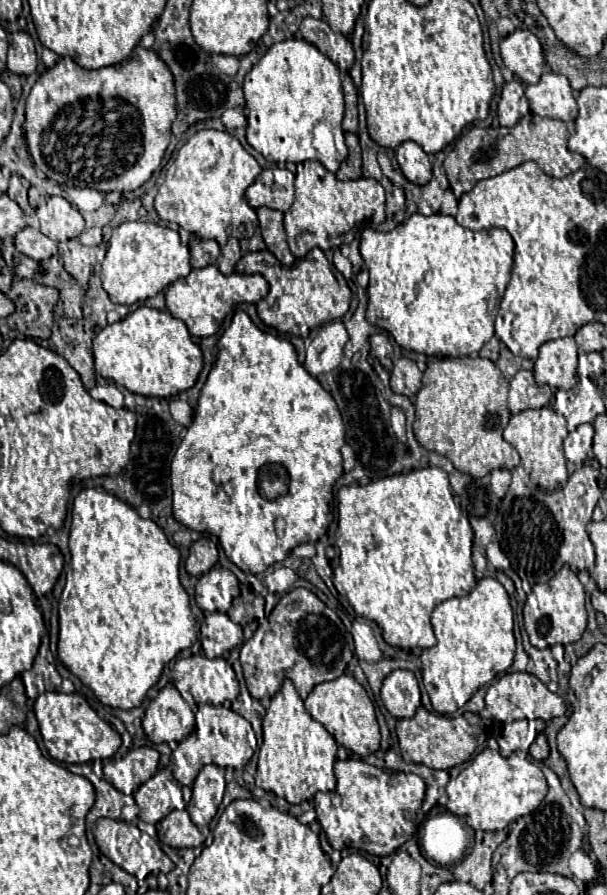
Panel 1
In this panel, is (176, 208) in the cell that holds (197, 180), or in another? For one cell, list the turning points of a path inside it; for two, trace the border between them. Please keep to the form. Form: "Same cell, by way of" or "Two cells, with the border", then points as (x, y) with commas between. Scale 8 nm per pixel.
Same cell, by way of (179, 190)

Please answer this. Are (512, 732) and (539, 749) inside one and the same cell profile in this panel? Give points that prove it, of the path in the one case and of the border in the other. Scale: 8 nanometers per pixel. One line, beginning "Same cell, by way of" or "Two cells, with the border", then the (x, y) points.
Two cells, with the border (527, 754), (528, 750), (530, 749), (530, 746), (533, 744), (533, 741), (535, 741), (535, 739), (537, 738), (537, 735), (544, 733)

